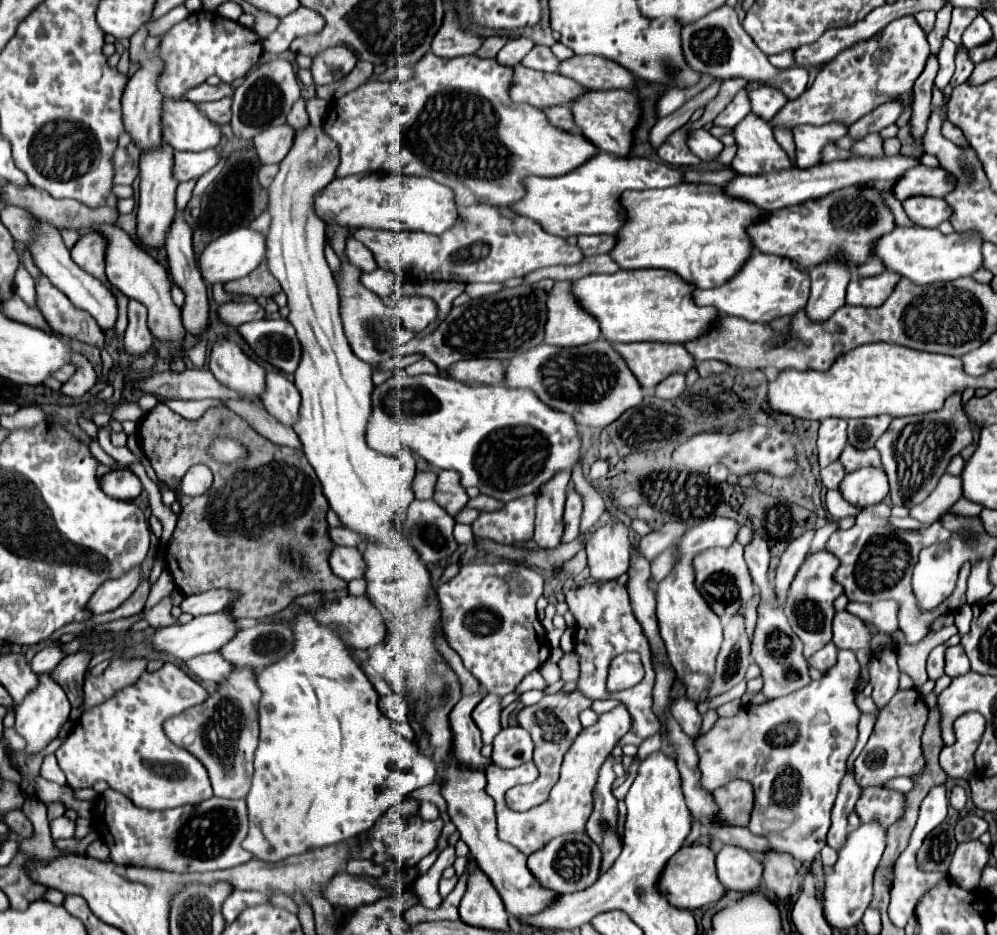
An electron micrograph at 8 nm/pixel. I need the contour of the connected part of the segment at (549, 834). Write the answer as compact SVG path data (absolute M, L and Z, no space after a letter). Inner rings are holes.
M619 705L609 713L599 715L599 721L593 727L583 729L579 733L579 737L575 739L575 743L565 753L563 765L561 765L561 777L555 783L555 787L551 789L549 799L543 805L533 807L525 813L509 809L507 801L505 801L505 793L511 787L525 783L525 763L515 767L515 769L503 769L503 767L497 767L497 765L489 765L487 771L485 771L487 793L495 799L499 839L511 843L521 853L531 855L533 851L539 851L539 847L545 847L547 841L551 841L559 835L585 833L587 819L591 817L593 789L595 789L595 783L597 783L597 777L599 777L599 767L609 757L611 749L619 743L619 739L631 729L631 723L633 723L633 719L631 719L631 713L627 711L625 705Z

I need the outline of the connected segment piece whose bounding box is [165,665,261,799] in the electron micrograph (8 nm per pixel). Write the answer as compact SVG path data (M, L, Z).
M235 665L229 679L219 683L207 701L165 721L167 737L195 755L207 769L215 797L243 799L251 789L253 753L259 741L259 699L261 691L253 669Z

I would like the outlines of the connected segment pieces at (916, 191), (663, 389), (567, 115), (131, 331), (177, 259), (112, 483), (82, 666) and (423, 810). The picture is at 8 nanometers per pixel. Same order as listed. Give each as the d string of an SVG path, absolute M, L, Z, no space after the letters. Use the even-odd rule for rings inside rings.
M917 165L911 171L905 171L903 177L895 183L893 195L903 201L913 195L929 195L929 197L945 197L955 187L955 177L943 167L931 169L925 165Z
M669 375L653 391L657 399L675 399L685 391L685 375Z
M549 107L547 111L543 111L547 115L547 119L559 127L559 129L565 129L565 131L573 131L575 129L575 123L573 123L573 115L571 115L571 109L569 107Z
M129 299L129 325L123 343L125 351L133 357L143 355L153 345L153 335L147 327L147 309L133 299Z
M181 213L175 215L169 231L167 231L167 239L165 239L165 249L167 249L167 259L169 259L169 273L171 279L185 291L185 305L183 305L183 325L189 333L197 335L203 333L203 329L207 327L207 289L205 289L205 281L197 269L197 261L195 261L195 251L193 251L193 233L191 227L187 225L185 217Z
M113 469L101 479L101 489L115 499L137 499L143 493L143 483L129 469Z
M79 651L73 655L67 655L59 661L55 669L49 671L49 675L67 691L67 699L71 707L79 707L83 703L83 675L89 665L91 655L87 651Z
M419 801L417 815L419 815L421 819L425 819L425 821L433 821L433 819L439 817L439 811L437 811L437 807L435 807L433 803L429 803L429 801Z

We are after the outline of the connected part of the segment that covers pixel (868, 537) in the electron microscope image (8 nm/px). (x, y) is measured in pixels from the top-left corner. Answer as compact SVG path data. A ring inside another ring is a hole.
M877 503L871 507L863 507L859 515L855 517L855 525L847 531L835 531L825 549L839 559L839 569L835 573L835 581L843 585L845 595L849 601L859 601L859 603L875 603L881 599L893 599L899 603L899 629L907 635L909 643L921 641L927 633L931 623L945 615L945 613L955 613L965 605L965 593L967 593L967 579L969 579L969 569L971 565L963 565L957 581L957 589L953 591L951 599L947 603L939 605L931 613L921 613L915 609L915 595L911 591L911 573L917 563L919 551L933 545L933 543L945 543L953 537L951 531L943 529L941 523L931 525L929 529L919 529L919 531L901 531L891 527L891 505L887 503Z

